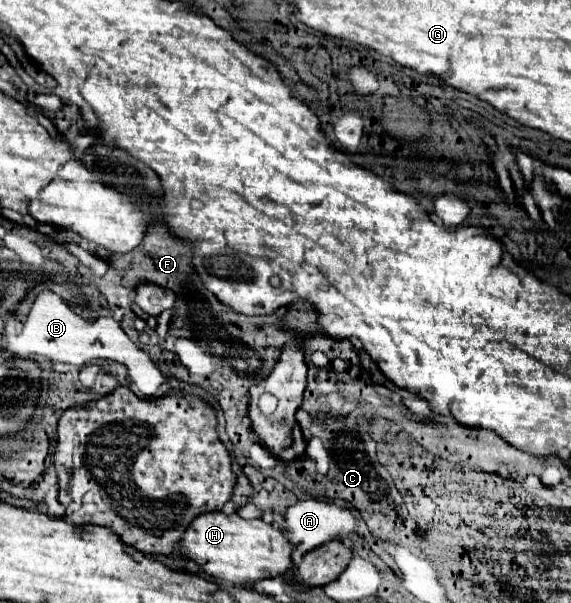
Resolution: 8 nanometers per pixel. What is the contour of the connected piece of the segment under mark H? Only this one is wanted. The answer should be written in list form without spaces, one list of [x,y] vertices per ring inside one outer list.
[[[199,514],[191,526],[187,526],[181,538],[181,554],[193,560],[203,572],[221,584],[247,584],[259,582],[267,576],[281,576],[293,566],[293,544],[285,540],[283,530],[275,530],[261,518],[245,520],[233,514]]]

